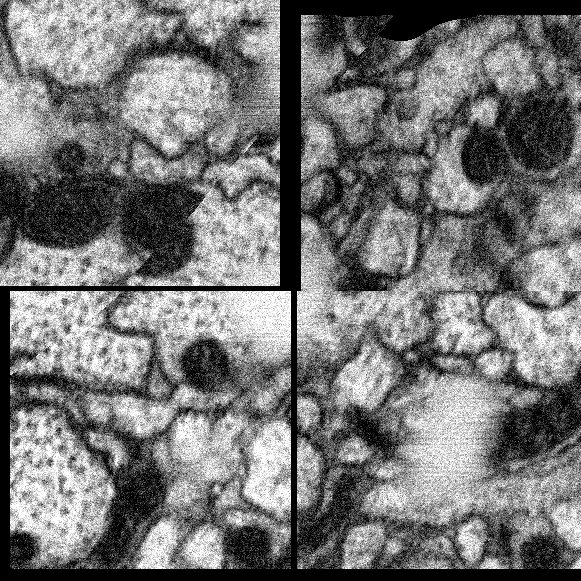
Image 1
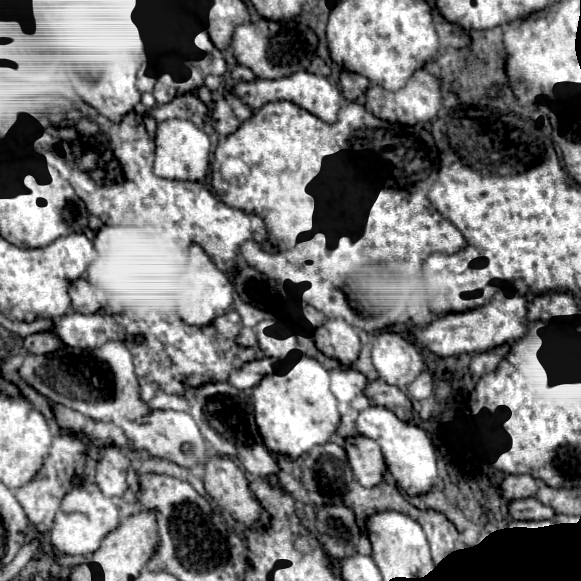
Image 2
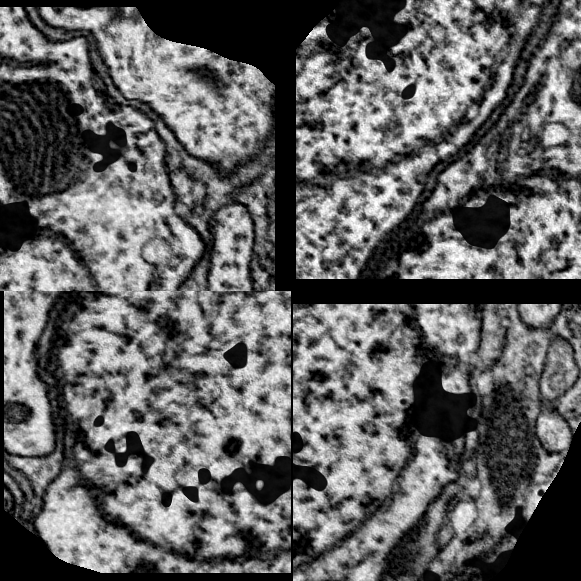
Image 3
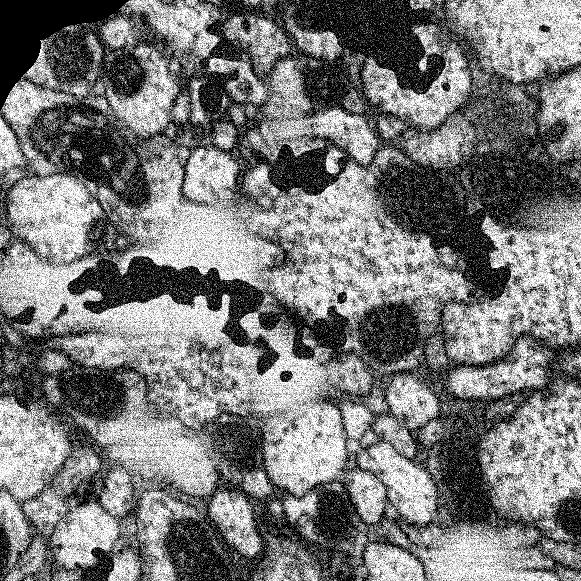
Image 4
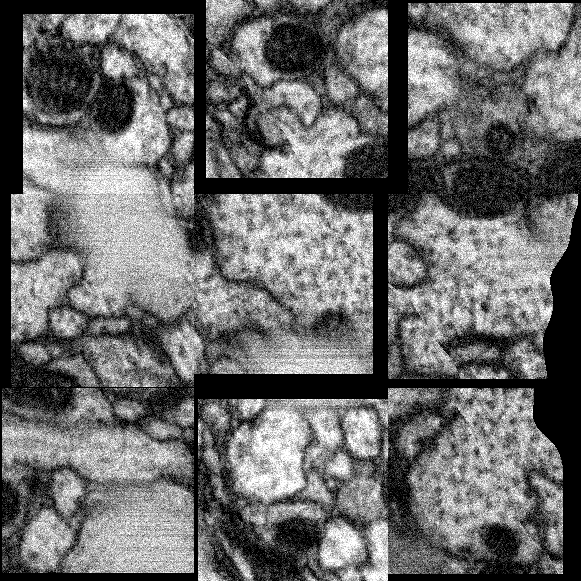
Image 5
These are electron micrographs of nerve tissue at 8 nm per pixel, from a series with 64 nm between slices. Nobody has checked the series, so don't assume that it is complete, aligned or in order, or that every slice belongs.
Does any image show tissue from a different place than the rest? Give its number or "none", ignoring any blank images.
3

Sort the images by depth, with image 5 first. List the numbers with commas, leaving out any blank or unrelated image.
5, 1, 2, 4

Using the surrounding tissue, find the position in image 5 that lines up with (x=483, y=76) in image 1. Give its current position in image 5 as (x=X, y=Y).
(x=119, y=25)

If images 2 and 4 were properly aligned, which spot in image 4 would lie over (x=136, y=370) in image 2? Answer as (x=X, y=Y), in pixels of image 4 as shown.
(x=149, y=392)

